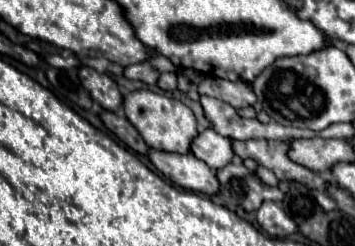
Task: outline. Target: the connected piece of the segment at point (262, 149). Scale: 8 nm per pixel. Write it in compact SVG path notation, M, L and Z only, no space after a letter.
M249 139L249 141L233 141L233 151L237 157L245 159L251 157L255 163L271 169L277 179L289 179L299 181L313 189L325 189L325 181L319 179L313 171L307 167L301 167L293 163L287 157L287 143L281 141L265 141L265 139Z

